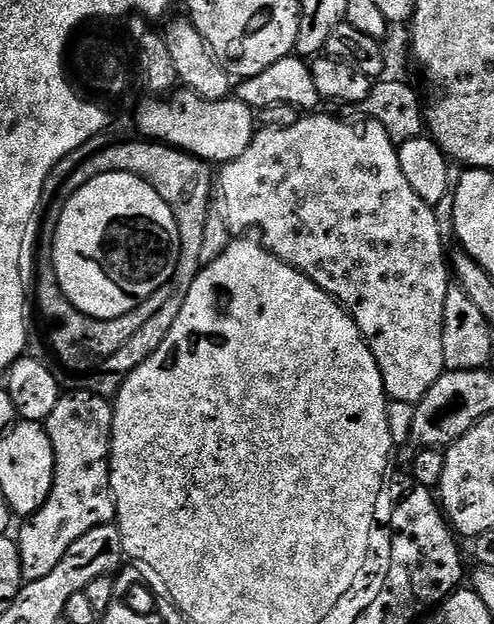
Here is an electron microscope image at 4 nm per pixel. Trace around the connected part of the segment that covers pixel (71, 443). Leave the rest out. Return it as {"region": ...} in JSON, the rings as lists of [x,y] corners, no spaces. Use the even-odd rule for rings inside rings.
{"region":[[[74,392],[63,395],[56,402],[56,410],[44,421],[44,427],[52,442],[54,451],[54,481],[52,490],[40,506],[40,510],[25,521],[26,524],[16,533],[23,581],[39,580],[44,574],[56,570],[56,562],[68,554],[68,546],[76,538],[84,538],[88,530],[99,528],[102,524],[112,524],[116,520],[114,497],[110,491],[110,427],[114,421],[114,410],[109,399],[97,396],[94,392]]]}

